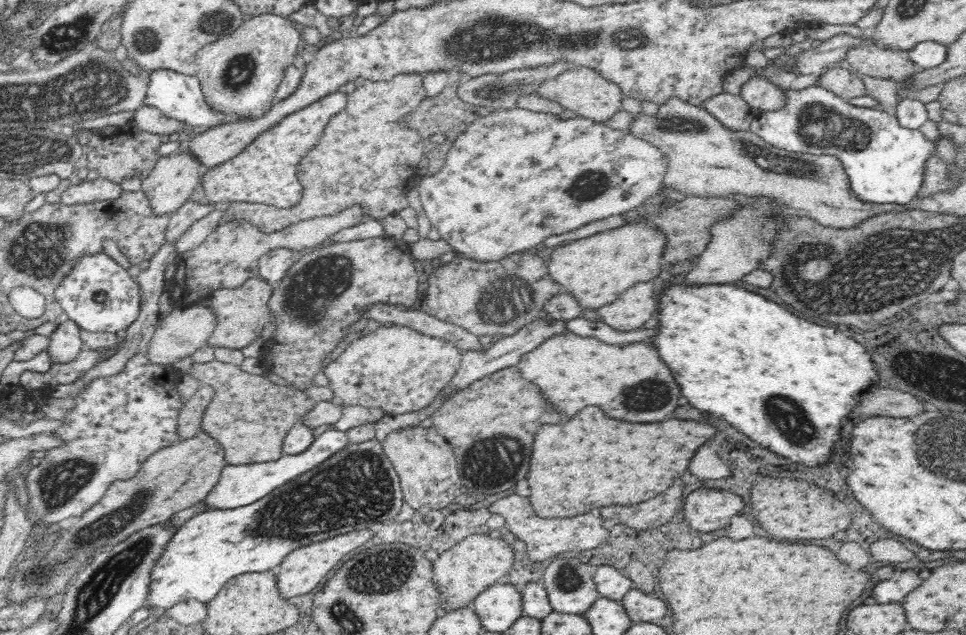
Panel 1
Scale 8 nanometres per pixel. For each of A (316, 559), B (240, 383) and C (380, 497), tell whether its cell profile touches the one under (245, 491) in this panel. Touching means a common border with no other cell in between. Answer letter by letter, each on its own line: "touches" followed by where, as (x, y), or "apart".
A: apart
B: touches (254, 462)
C: touches (282, 484)

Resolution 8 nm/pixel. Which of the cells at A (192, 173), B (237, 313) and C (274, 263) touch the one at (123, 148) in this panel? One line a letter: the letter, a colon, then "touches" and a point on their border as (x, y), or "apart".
A: touches (153, 168)
B: apart
C: apart

